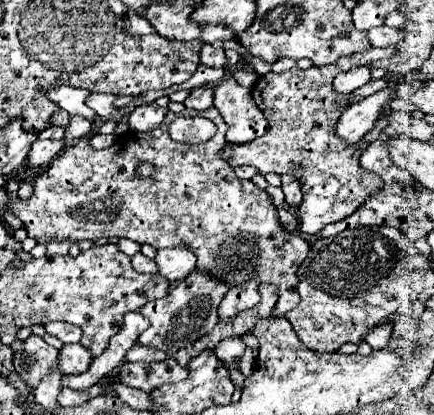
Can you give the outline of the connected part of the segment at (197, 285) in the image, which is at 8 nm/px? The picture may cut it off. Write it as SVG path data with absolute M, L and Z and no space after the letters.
M192 271L186 279L174 285L166 297L146 303L140 309L140 313L148 317L152 325L140 335L138 343L162 349L166 353L176 353L178 349L188 347L188 343L194 343L218 323L218 305L226 291L228 283L216 283L216 279L212 279L212 275L204 275L204 271Z

